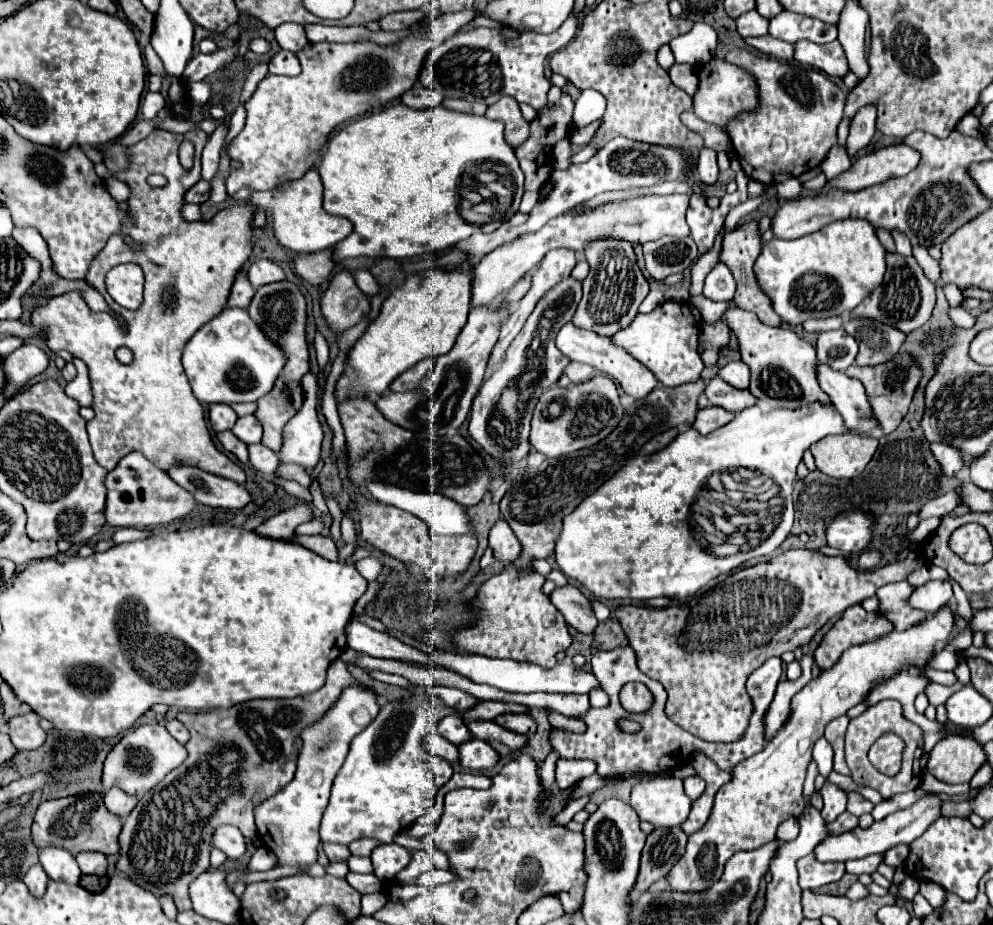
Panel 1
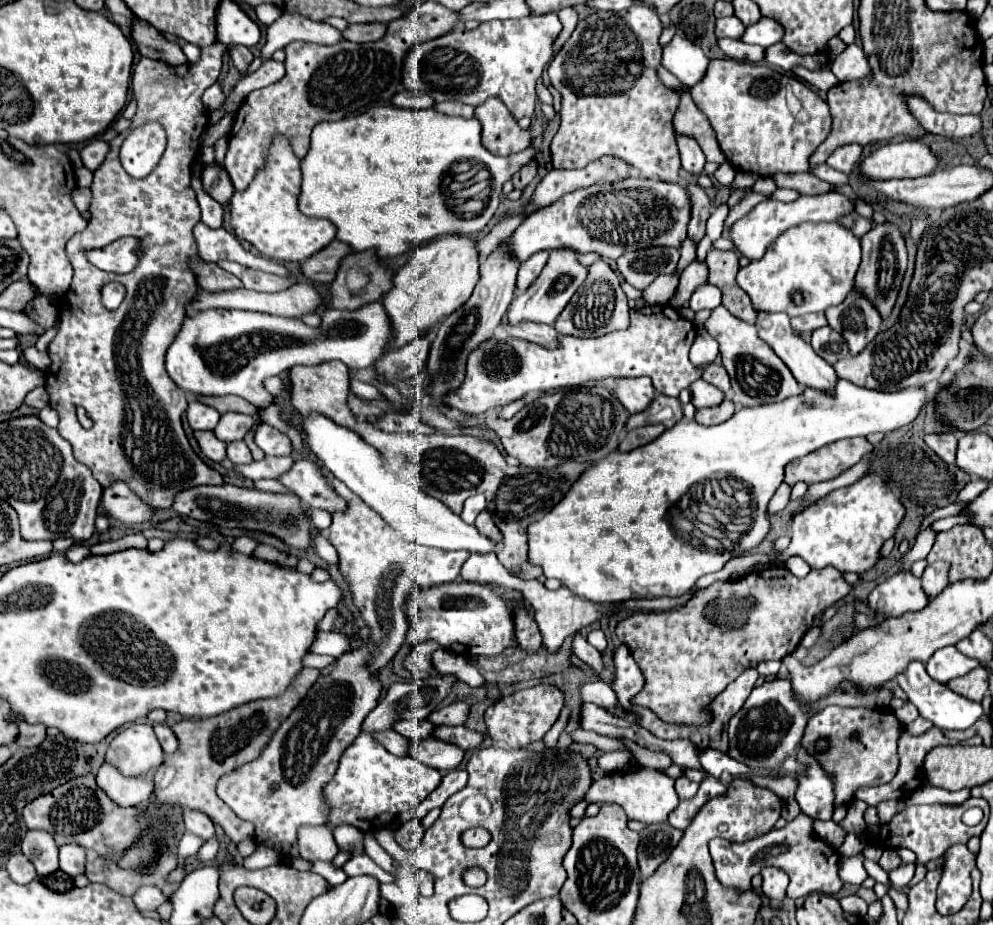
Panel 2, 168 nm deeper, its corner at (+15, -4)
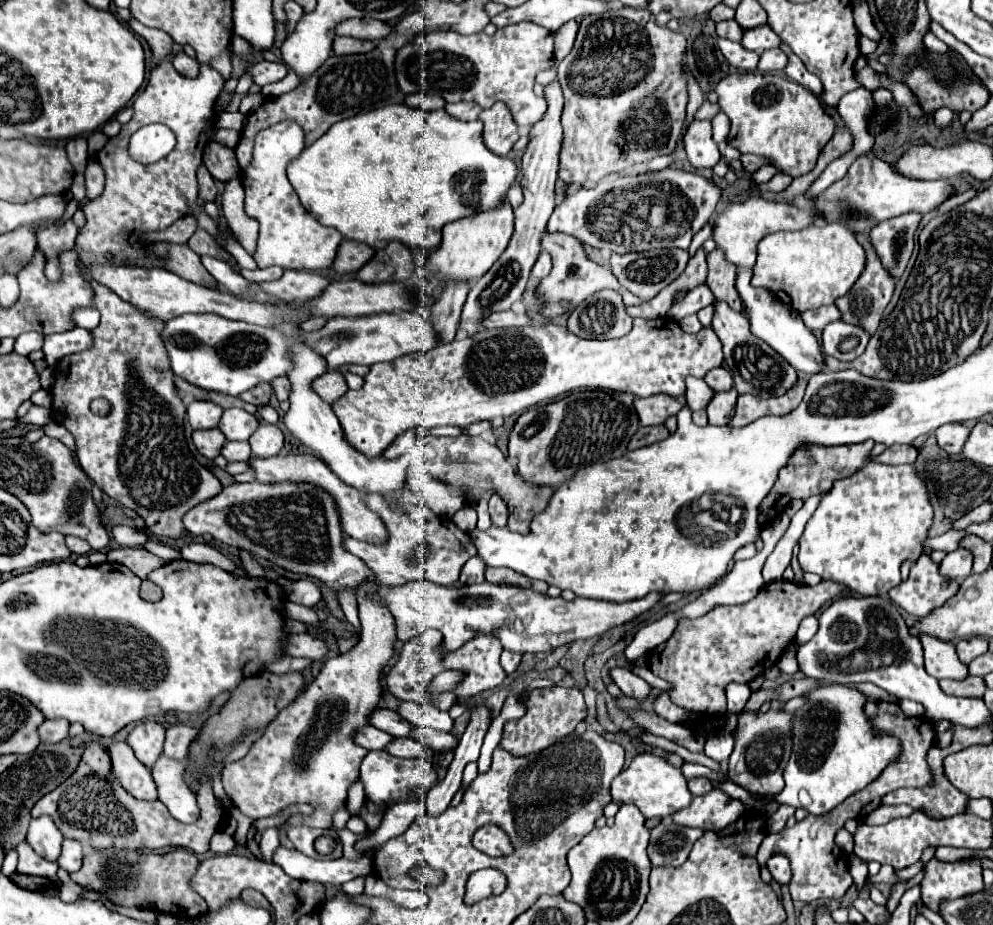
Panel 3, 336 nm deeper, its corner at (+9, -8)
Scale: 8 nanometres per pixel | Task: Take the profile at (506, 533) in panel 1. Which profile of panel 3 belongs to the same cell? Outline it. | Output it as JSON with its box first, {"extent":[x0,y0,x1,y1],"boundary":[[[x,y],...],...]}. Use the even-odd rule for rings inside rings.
{"extent":[489,494,509,526],"boundary":[[[491,494],[489,498],[489,512],[491,512],[491,520],[495,526],[505,526],[507,524],[507,516],[509,516],[509,510],[507,510],[507,504],[503,502],[503,498],[499,498],[499,494]]]}

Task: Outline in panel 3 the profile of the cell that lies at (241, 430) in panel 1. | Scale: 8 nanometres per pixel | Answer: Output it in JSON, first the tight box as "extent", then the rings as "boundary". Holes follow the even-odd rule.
{"extent":[219,408,259,440],"boundary":[[[227,408],[219,422],[219,430],[227,436],[227,440],[249,440],[257,426],[259,420],[243,408]]]}

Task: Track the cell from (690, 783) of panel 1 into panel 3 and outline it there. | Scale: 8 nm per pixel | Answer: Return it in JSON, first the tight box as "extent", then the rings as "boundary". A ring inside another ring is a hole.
{"extent":[689,778,713,796],"boundary":[[[693,778],[693,780],[689,780],[689,790],[693,796],[703,796],[713,790],[713,782],[707,778]]]}

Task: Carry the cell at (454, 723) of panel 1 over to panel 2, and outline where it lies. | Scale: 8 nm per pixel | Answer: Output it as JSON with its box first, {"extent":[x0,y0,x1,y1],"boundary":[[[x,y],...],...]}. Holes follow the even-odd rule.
{"extent":[393,720,435,740],"boundary":[[[405,720],[405,722],[397,722],[393,726],[393,730],[411,740],[425,740],[425,738],[433,736],[435,724],[429,720]]]}

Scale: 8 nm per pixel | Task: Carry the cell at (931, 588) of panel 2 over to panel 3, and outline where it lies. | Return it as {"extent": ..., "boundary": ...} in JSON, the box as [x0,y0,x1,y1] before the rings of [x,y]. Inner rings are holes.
{"extent":[941,548,971,580],"boundary":[[[957,548],[955,552],[949,552],[941,562],[941,574],[949,580],[965,580],[971,574],[971,552],[967,548]]]}

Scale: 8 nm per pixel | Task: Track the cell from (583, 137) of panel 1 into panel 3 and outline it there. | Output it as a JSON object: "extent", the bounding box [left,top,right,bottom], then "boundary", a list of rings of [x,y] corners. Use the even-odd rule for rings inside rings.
{"extent":[287,104,517,250],"boundary":[[[389,104],[389,106],[383,106],[383,108],[377,108],[377,110],[371,110],[371,112],[365,112],[365,114],[357,114],[357,116],[351,116],[351,118],[345,118],[341,122],[335,122],[319,140],[315,140],[313,144],[309,144],[289,166],[287,166],[287,176],[289,176],[289,182],[293,184],[301,204],[323,224],[323,226],[331,226],[331,228],[337,228],[345,238],[349,240],[357,240],[357,242],[365,242],[369,244],[371,248],[375,250],[381,250],[383,246],[389,244],[389,240],[399,240],[403,242],[405,246],[411,246],[411,248],[437,248],[439,242],[441,242],[441,228],[447,224],[447,222],[453,222],[453,220],[459,220],[459,218],[465,218],[469,214],[473,214],[475,210],[491,210],[495,206],[501,204],[503,196],[507,194],[507,190],[511,188],[511,184],[515,182],[515,176],[517,176],[517,166],[509,160],[509,158],[501,158],[493,152],[489,152],[489,148],[483,144],[483,124],[479,120],[473,120],[473,122],[461,122],[461,120],[455,120],[451,118],[445,110],[435,110],[435,112],[427,112],[427,110],[419,110],[419,108],[411,108],[411,106],[405,106],[405,104]],[[473,172],[479,172],[481,180],[473,186],[479,194],[479,198],[473,202],[473,208],[469,208],[461,196],[461,180],[463,176],[467,174],[473,174]]]}

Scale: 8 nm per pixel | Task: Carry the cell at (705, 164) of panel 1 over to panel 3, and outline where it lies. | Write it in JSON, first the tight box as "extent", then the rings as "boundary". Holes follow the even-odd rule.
{"extent":[685,120,719,168],"boundary":[[[695,120],[685,134],[685,152],[695,168],[713,168],[719,162],[717,144],[711,138],[711,120]]]}

